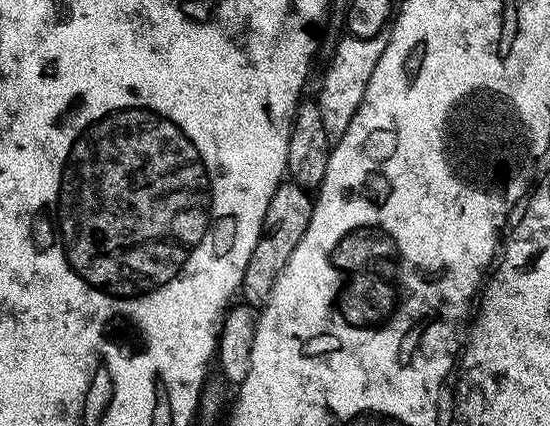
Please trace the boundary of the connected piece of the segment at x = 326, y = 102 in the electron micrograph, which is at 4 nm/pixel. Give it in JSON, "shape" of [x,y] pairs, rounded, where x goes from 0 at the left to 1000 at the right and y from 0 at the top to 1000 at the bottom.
{"shape":[[[700,73],[676,89],[655,89],[635,80],[607,113],[607,134],[593,160],[593,183],[585,192],[585,218],[575,225],[582,277],[589,286],[589,305],[596,315],[602,340],[625,324],[625,305],[633,305],[633,286],[640,286],[640,268],[655,249],[662,230],[662,211],[669,202],[669,183],[676,183],[676,164],[684,164],[684,146],[691,146],[691,127],[698,127],[705,92]]]}

